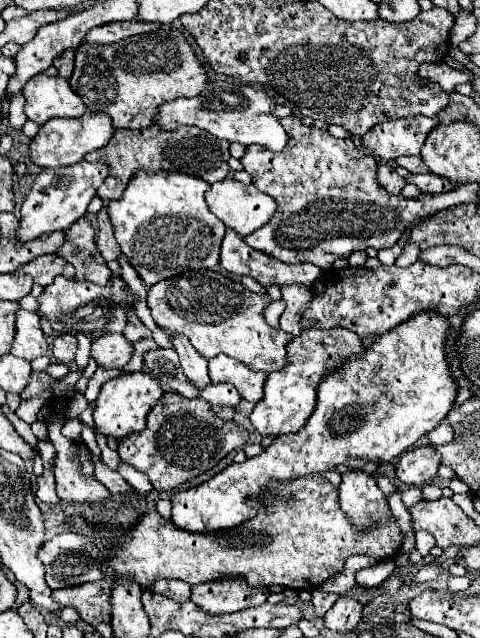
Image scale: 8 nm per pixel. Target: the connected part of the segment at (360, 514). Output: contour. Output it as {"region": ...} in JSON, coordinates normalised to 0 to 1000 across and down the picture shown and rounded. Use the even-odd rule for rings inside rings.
{"region":[[[723,737],[710,743],[710,759],[706,759],[706,787],[719,806],[731,812],[731,818],[748,828],[769,828],[781,815],[810,812],[810,793],[802,784],[802,774],[790,768],[781,749],[756,737]]]}

